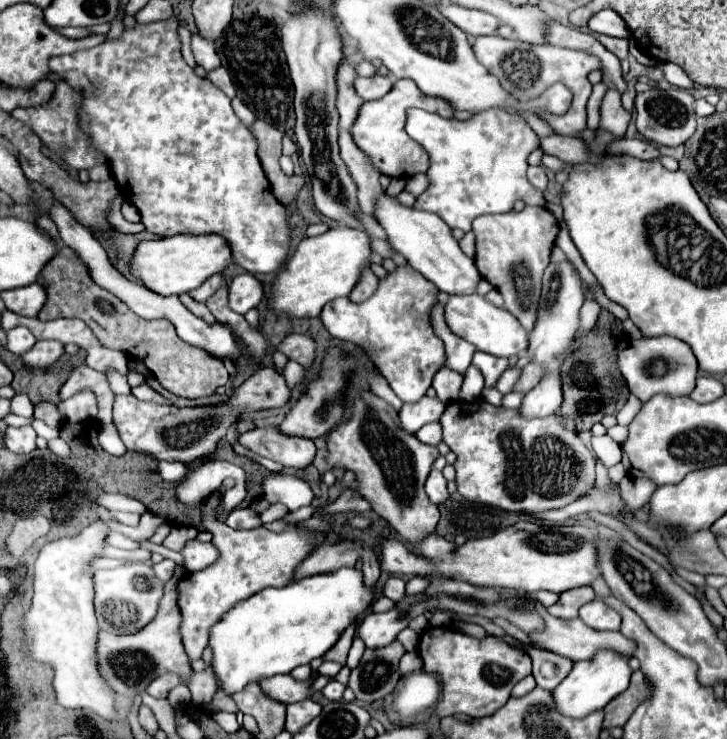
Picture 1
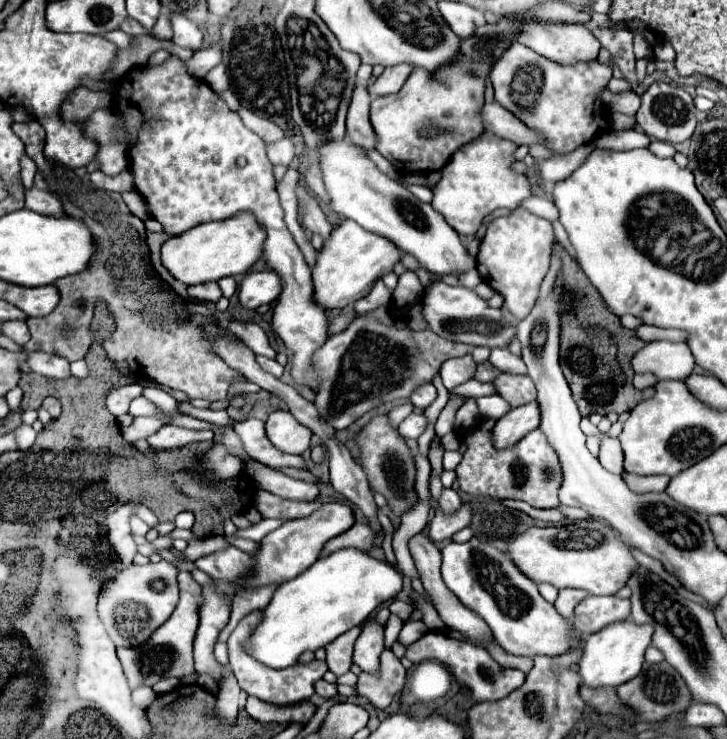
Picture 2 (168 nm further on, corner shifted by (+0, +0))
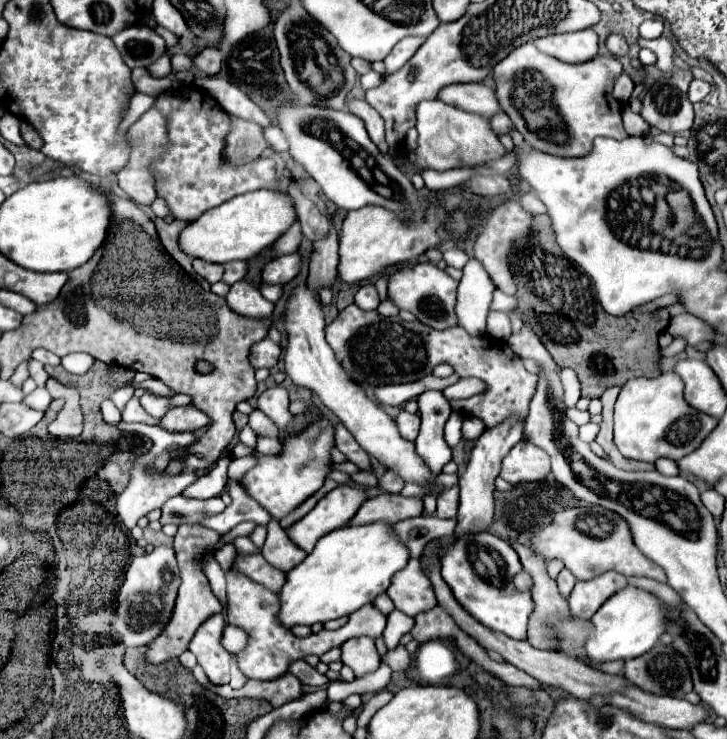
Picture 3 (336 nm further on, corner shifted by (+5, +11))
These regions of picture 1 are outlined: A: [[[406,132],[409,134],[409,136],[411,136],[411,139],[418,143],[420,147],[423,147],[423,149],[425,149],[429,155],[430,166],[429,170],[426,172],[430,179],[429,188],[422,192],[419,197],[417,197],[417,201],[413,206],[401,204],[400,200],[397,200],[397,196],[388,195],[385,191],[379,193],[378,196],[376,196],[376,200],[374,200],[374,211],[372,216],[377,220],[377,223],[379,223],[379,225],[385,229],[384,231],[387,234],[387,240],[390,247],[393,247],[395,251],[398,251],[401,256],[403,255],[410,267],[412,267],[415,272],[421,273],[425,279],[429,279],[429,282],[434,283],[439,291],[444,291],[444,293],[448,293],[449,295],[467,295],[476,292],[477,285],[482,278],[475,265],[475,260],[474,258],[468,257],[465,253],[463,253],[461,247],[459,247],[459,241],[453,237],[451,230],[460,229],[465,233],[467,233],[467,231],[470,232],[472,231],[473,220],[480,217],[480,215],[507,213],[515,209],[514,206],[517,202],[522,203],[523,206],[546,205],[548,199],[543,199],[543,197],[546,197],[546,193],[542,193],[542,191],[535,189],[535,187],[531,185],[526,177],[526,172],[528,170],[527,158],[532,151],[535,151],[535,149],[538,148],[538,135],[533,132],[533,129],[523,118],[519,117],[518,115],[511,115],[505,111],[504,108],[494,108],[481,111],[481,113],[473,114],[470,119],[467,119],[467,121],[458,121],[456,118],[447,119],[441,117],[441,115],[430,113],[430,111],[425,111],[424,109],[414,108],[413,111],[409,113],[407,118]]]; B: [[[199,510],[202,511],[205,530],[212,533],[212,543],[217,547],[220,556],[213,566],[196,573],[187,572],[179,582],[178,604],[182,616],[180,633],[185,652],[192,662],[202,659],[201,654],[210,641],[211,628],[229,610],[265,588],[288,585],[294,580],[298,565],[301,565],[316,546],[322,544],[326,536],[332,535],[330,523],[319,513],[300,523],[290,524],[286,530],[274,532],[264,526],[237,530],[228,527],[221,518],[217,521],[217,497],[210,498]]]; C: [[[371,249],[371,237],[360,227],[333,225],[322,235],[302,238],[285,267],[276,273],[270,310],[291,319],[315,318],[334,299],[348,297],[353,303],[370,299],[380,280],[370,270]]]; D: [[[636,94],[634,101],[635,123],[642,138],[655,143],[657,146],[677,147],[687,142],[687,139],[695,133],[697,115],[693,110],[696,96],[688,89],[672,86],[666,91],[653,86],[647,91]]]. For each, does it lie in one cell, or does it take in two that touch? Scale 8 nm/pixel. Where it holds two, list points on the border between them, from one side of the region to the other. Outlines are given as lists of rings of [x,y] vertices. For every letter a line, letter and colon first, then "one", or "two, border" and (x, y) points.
A: two, border (411, 206), (434, 212), (452, 229)
B: one
C: two, border (369, 268), (361, 274), (360, 279), (348, 296)
D: one

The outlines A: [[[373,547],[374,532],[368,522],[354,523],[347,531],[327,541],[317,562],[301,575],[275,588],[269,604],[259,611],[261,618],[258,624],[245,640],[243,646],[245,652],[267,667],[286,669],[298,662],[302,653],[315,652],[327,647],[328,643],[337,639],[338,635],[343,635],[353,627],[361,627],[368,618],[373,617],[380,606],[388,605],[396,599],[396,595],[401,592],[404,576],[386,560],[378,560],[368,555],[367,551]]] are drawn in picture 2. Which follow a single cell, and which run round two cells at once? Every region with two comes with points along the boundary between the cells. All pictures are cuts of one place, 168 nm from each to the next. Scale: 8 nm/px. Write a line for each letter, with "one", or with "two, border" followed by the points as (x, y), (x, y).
A: two, border (366, 552), (347, 547), (320, 558)

